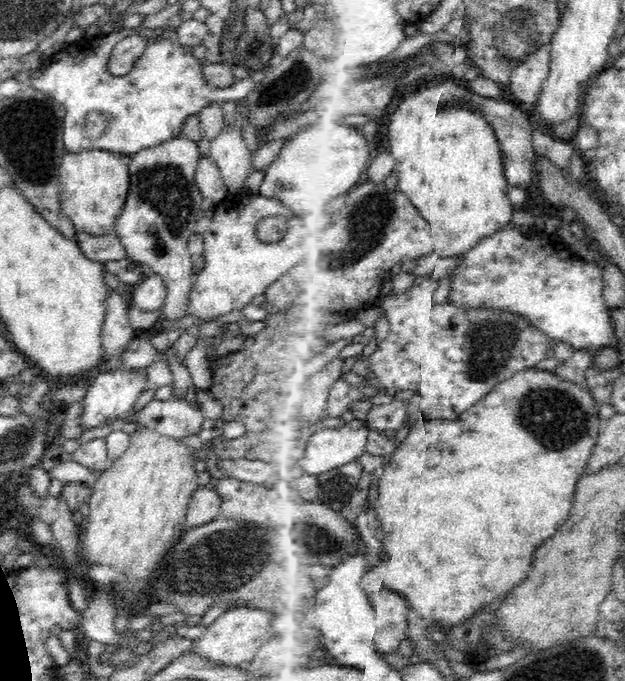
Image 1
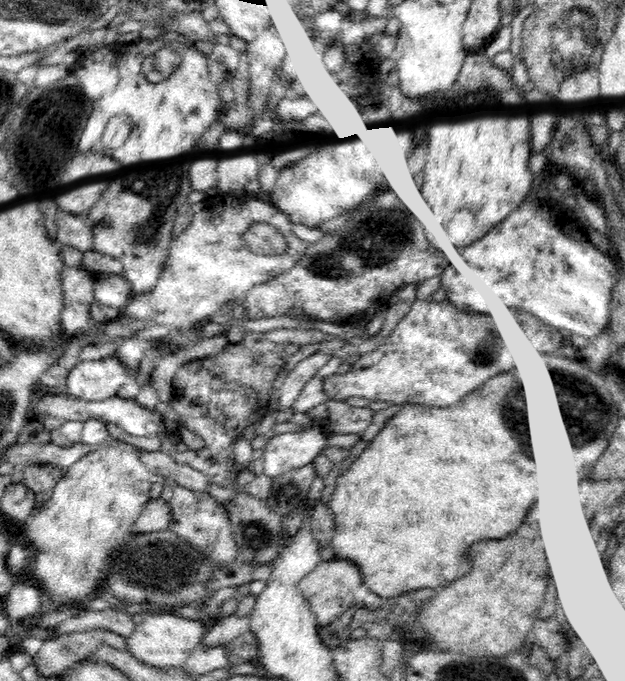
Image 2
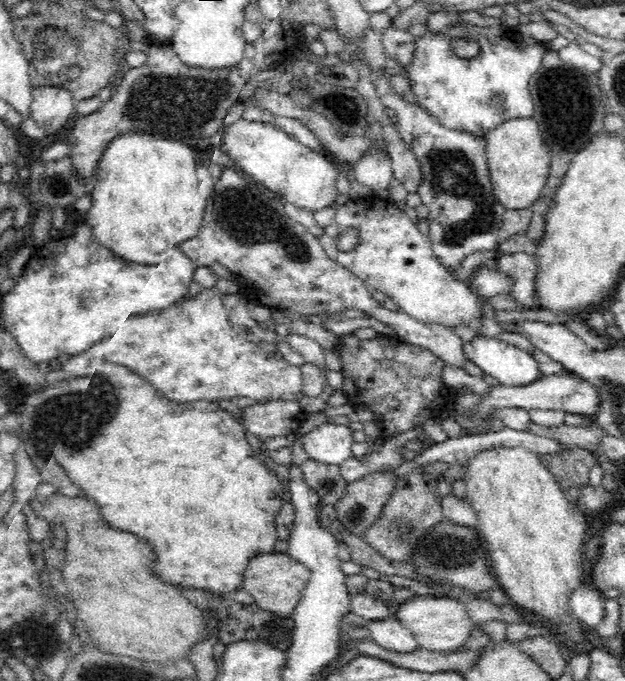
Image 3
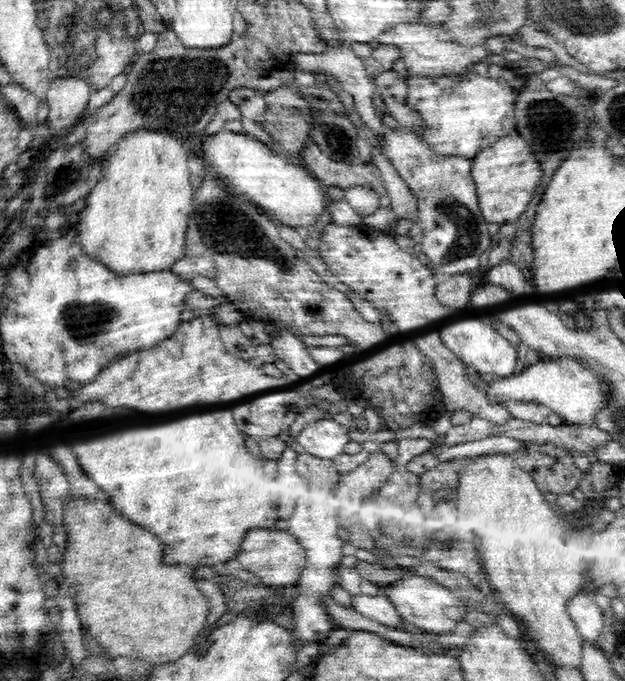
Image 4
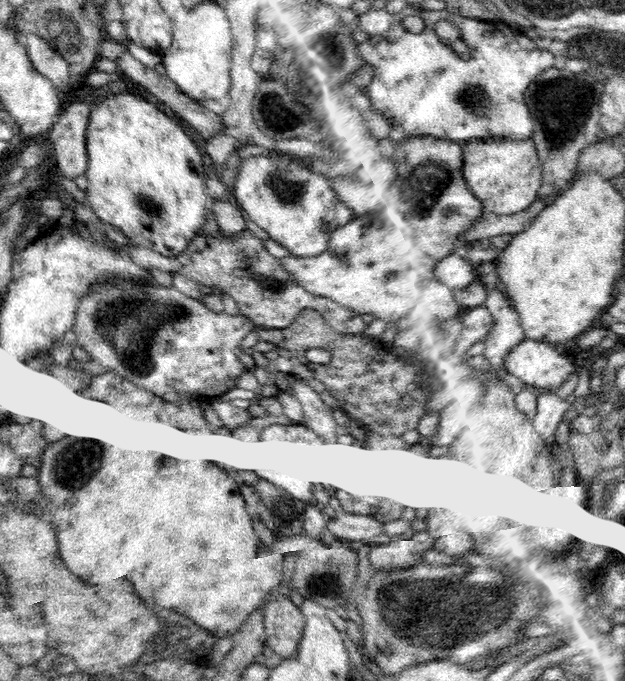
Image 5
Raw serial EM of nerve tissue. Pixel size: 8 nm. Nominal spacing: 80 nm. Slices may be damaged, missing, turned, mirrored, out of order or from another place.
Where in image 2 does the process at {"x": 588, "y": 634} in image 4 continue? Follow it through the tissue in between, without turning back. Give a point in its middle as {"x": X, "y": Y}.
{"x": 23, "y": 600}

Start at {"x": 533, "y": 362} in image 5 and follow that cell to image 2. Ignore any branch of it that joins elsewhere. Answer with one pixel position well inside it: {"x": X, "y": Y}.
{"x": 93, "y": 381}

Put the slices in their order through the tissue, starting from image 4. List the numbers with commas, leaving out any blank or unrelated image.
4, 3, 2, 1, 5

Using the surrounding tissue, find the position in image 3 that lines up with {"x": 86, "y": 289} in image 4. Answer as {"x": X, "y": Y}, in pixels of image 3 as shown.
{"x": 96, "y": 273}

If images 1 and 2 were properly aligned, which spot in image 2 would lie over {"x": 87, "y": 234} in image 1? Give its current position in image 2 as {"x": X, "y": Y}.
{"x": 61, "y": 216}

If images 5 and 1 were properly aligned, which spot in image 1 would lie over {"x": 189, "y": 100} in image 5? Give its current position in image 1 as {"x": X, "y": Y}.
{"x": 384, "y": 74}

